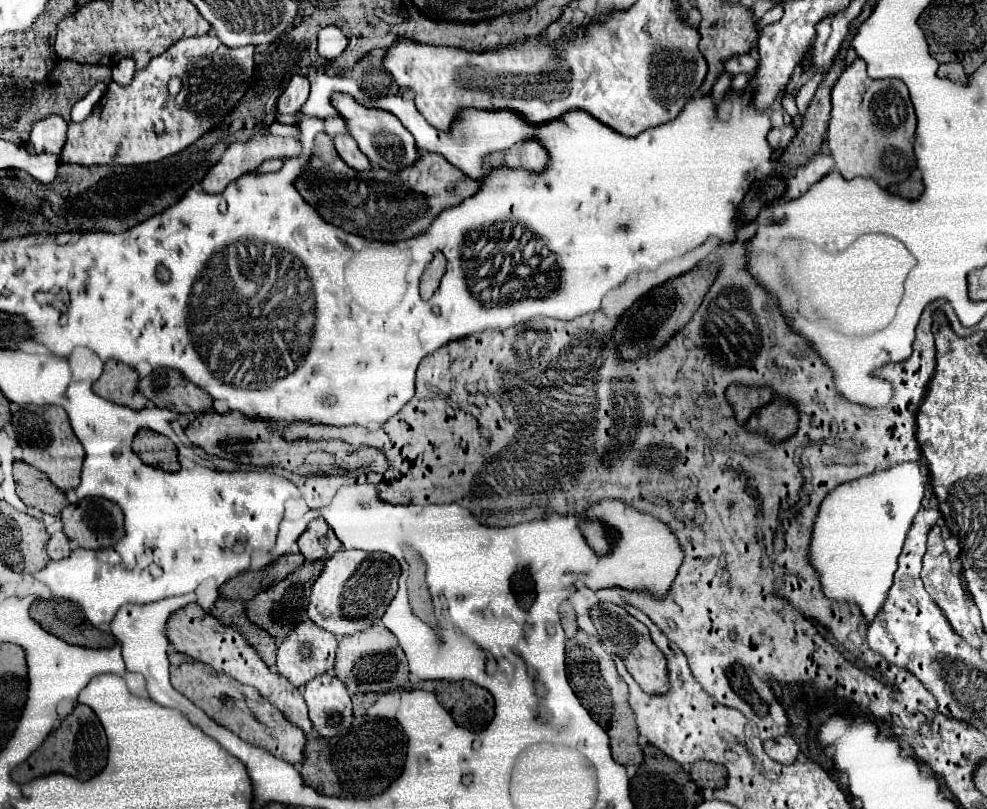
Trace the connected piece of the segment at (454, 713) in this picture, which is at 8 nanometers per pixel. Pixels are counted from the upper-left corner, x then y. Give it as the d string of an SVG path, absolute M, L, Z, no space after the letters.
M427 681L423 683L423 689L429 689L435 693L439 703L449 711L449 715L455 719L457 725L469 729L469 731L483 731L491 719L493 719L493 697L487 689L471 683L471 681Z

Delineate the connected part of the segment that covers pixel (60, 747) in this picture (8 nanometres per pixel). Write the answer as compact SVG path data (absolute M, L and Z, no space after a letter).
M77 703L75 709L61 721L61 725L57 729L53 729L47 739L39 745L39 749L35 749L27 761L23 761L21 765L17 765L11 773L11 777L17 783L27 783L35 777L41 775L49 775L51 771L59 771L77 779L89 779L93 775L97 775L107 761L107 739L105 739L105 731L97 719L97 715L91 711L91 707Z

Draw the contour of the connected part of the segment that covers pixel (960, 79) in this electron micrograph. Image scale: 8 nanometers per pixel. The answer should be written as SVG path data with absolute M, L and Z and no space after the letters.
M943 63L943 65L939 67L937 75L939 75L939 77L947 77L947 79L951 79L951 81L955 81L955 83L961 83L961 85L967 83L967 75L965 75L961 63Z

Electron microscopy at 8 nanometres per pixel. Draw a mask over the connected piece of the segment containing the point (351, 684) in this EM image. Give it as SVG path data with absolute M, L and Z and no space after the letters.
M373 625L367 631L359 631L359 635L349 635L339 641L337 659L335 659L335 675L343 679L349 689L349 695L369 693L369 691L395 691L409 685L409 667L403 649L399 647L395 635L387 631L387 627Z

